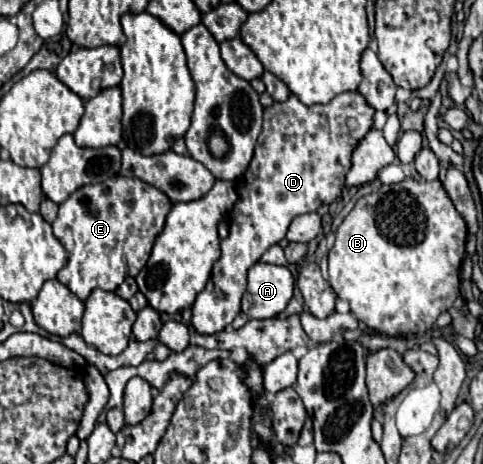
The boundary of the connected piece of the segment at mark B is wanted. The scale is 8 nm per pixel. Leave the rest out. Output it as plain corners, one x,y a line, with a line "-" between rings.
403,180
401,184
393,184
393,186
381,186
377,192
367,194
363,198
357,200
355,208
351,210
351,214
343,220
343,224
337,230
337,240
335,246
329,250
329,282
335,290
335,294
343,300
349,302
351,306
351,314
365,322
371,330
383,334
383,336
407,336
407,334
421,334
433,328
437,316
445,310
449,310
459,294
459,286
461,286
461,278
459,278
459,268
463,262
463,254
465,254
465,236
467,236
467,226
463,216
455,210
453,202
449,200
447,192
443,190
441,182
415,182
415,180

